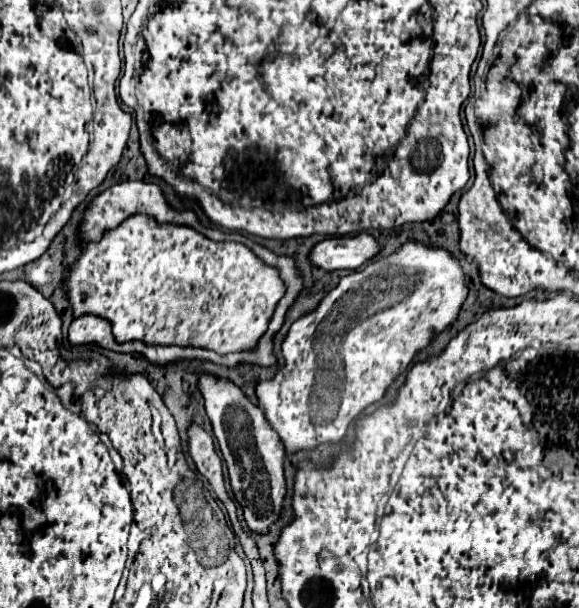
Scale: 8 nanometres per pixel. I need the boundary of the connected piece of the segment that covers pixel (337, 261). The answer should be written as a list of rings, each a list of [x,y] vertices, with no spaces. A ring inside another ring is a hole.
[[[360,233],[356,237],[332,237],[312,247],[308,261],[322,271],[348,269],[356,271],[364,261],[370,261],[380,251],[372,235]]]

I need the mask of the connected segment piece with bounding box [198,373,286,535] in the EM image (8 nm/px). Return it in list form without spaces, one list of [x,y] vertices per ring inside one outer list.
[[[202,373],[198,379],[198,391],[204,397],[204,409],[228,467],[230,487],[236,503],[242,507],[246,525],[252,533],[266,535],[270,527],[282,517],[282,505],[286,497],[286,453],[284,449],[280,449],[280,441],[276,441],[272,427],[264,421],[262,409],[254,405],[230,379]]]

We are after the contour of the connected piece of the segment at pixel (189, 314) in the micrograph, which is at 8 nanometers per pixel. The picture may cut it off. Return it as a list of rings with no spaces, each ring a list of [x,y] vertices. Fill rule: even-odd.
[[[130,217],[128,221],[124,221],[124,225],[116,227],[112,233],[104,233],[104,237],[98,243],[88,243],[86,251],[70,267],[70,273],[64,281],[64,287],[68,291],[68,299],[72,303],[74,317],[84,315],[84,313],[92,313],[92,315],[100,315],[100,317],[108,319],[112,323],[112,333],[114,333],[116,341],[120,341],[120,343],[130,341],[130,339],[142,339],[148,345],[152,345],[152,343],[158,343],[158,345],[168,345],[168,343],[200,345],[200,347],[214,349],[216,353],[232,353],[232,351],[254,349],[256,341],[260,339],[260,335],[268,327],[268,321],[272,317],[272,311],[274,311],[276,303],[284,295],[284,285],[282,285],[276,269],[264,265],[246,245],[240,245],[240,243],[214,243],[214,241],[208,241],[204,235],[200,235],[194,229],[188,229],[188,227],[152,225],[152,221],[148,221],[148,217]]]

